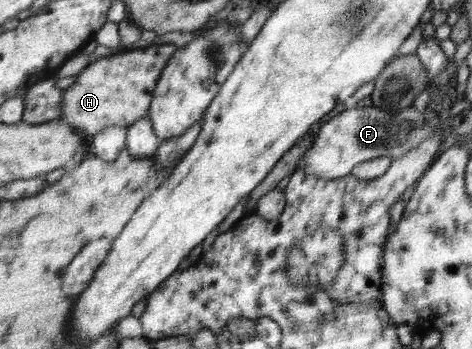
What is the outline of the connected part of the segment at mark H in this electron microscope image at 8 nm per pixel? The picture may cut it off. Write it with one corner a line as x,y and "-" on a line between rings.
158,42
137,46
122,53
98,57
76,75
74,83
65,89
59,119
86,138
95,136
110,125
128,127
149,112
160,74
176,51
173,44

